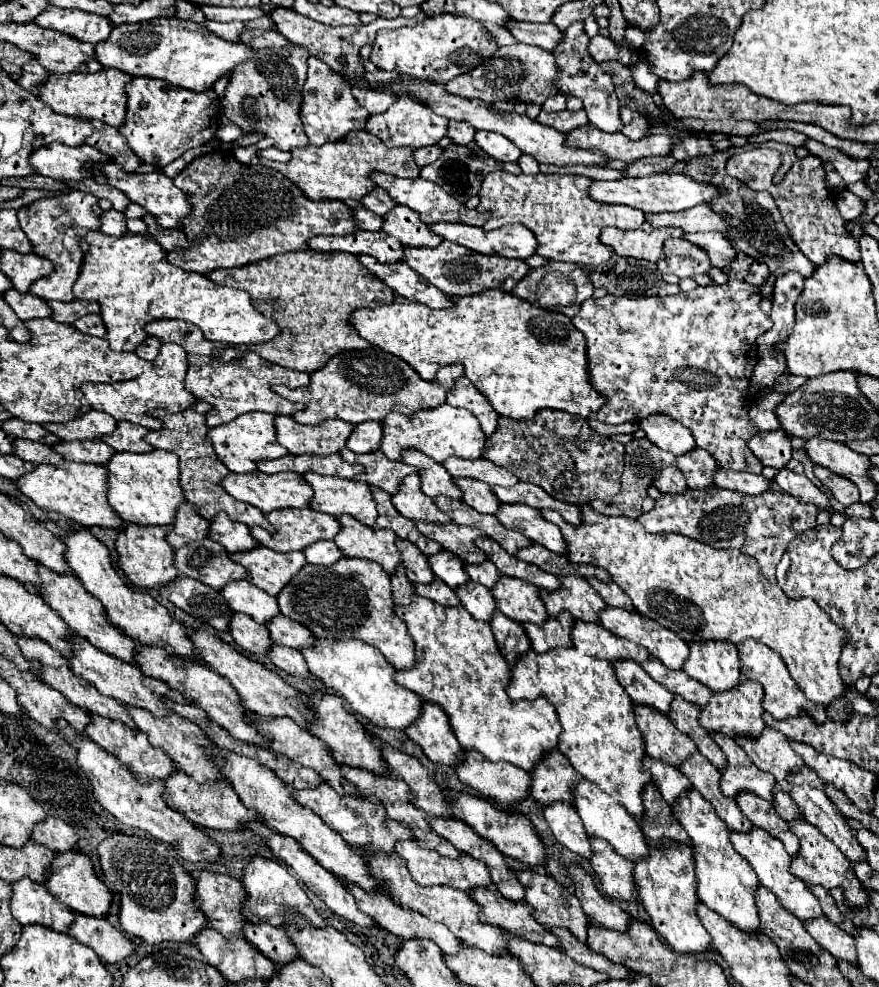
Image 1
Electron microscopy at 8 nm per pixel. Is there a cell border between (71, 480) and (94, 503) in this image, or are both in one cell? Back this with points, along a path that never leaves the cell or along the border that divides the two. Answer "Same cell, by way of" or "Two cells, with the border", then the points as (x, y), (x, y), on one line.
Same cell, by way of (78, 489)

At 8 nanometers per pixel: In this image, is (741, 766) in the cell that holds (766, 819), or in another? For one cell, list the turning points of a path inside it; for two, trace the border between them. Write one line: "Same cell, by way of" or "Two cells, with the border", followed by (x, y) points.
Two cells, with the border (735, 799), (737, 799), (737, 797), (742, 792), (750, 791), (751, 793), (757, 795), (758, 798), (765, 799), (765, 801), (773, 803)

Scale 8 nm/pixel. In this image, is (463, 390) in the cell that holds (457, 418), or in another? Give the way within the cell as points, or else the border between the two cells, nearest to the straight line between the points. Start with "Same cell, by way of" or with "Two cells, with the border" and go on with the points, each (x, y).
Two cells, with the border (446, 402), (451, 407), (470, 411), (481, 424), (483, 433), (488, 436)

